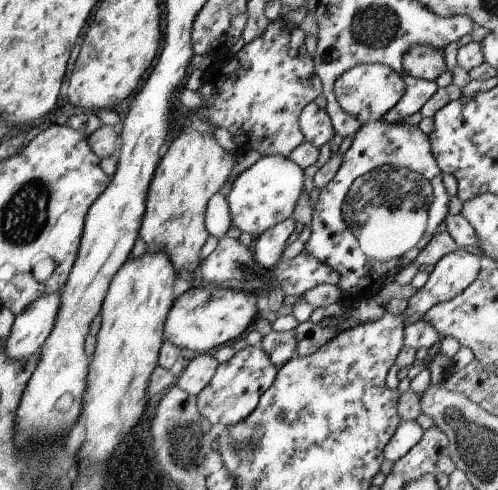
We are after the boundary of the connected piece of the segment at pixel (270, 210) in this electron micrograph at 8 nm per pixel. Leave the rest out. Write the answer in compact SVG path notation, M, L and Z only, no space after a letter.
M268 155L243 171L231 185L227 196L232 224L241 232L261 235L279 222L293 216L304 191L304 171L284 155Z

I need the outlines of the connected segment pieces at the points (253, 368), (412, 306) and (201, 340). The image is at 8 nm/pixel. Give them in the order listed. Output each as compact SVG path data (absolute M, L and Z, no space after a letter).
M248 345L243 351L235 352L228 362L219 364L212 380L197 394L197 407L203 417L209 419L211 424L235 425L243 421L257 406L263 392L274 382L278 367L259 345Z
M463 248L443 256L435 264L424 286L407 300L406 316L425 313L436 304L458 296L478 276L480 257Z
M214 286L193 287L174 301L163 328L163 338L182 350L193 350L198 355L232 344L250 331L259 315L256 302L261 295L256 293Z

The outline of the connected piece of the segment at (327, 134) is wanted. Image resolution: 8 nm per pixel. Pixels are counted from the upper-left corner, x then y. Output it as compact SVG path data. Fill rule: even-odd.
M310 101L299 114L299 127L306 141L322 148L333 141L335 130L326 110Z

